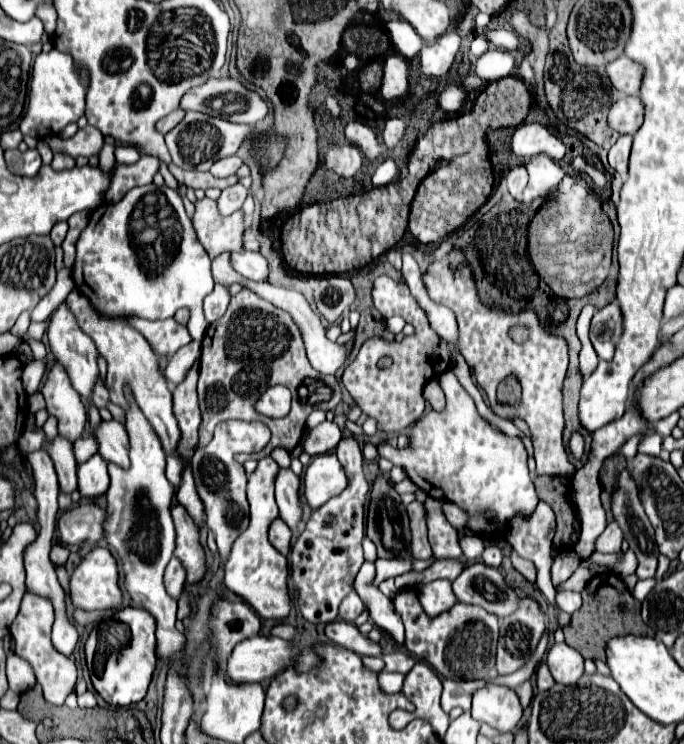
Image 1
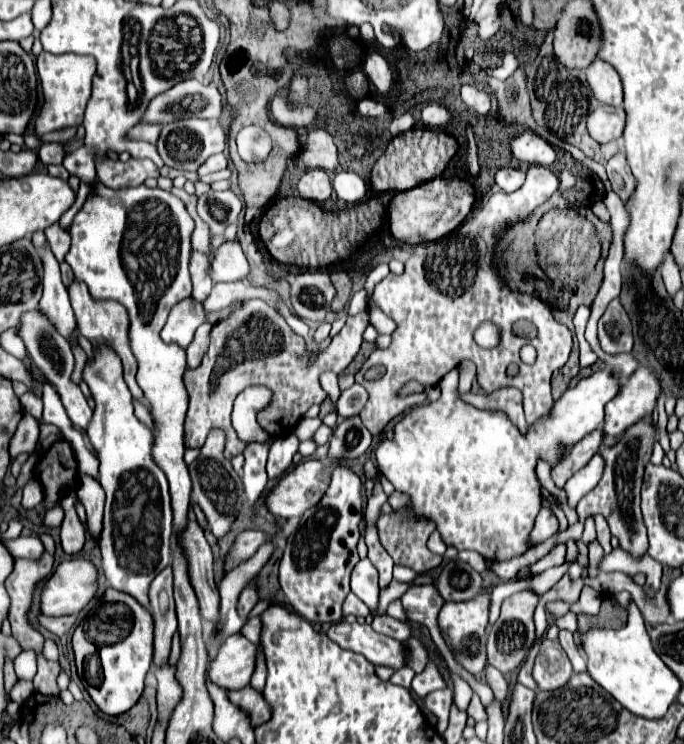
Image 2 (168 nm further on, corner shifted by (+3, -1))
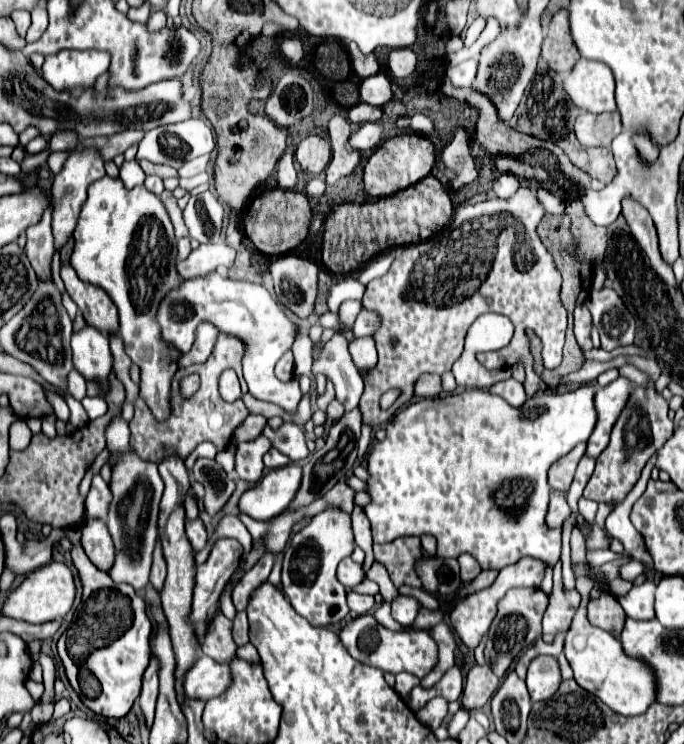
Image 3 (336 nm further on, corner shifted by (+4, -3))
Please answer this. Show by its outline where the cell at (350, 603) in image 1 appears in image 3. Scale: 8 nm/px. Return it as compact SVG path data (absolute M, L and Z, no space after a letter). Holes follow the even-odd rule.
M356 591L348 593L348 607L354 615L364 615L374 609L374 597L370 595L360 595Z

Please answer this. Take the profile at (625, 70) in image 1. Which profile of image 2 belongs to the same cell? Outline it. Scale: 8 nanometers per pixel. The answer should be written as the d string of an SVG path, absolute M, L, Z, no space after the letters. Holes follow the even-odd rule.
M595 59L587 69L587 85L593 93L593 97L605 105L621 107L623 103L623 89L621 89L621 79L617 71L603 59Z

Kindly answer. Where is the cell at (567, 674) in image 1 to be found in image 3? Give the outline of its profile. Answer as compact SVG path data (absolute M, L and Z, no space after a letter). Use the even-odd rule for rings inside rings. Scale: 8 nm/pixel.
M538 655L532 659L528 667L528 677L526 677L526 685L532 701L550 699L558 691L560 683L562 683L562 675L560 675L560 665L556 657Z

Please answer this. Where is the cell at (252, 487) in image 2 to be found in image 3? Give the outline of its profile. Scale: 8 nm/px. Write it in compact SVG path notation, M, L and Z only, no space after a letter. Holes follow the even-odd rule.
M260 435L256 441L240 443L236 451L236 473L242 481L258 483L264 475L264 463L262 457L270 451L272 441L264 435Z

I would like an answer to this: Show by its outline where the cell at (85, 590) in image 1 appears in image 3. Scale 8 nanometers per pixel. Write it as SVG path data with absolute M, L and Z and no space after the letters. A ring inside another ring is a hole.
M50 563L50 565L44 565L42 569L26 575L22 585L8 595L8 599L2 607L2 615L14 617L14 619L24 619L30 623L60 621L70 611L74 599L76 599L76 583L74 583L74 575L72 575L70 567L64 563Z

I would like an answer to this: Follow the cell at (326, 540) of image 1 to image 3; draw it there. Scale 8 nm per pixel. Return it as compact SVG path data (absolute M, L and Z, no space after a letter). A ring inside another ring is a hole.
M328 505L324 511L314 515L298 533L292 535L292 541L284 549L282 563L282 591L288 601L314 627L326 627L340 623L348 615L346 589L338 581L338 565L342 559L350 557L354 551L354 533L352 517L336 505Z

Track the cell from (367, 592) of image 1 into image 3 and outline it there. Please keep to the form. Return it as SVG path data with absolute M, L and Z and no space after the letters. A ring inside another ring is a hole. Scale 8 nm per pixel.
M350 557L342 561L338 567L338 581L342 581L344 587L356 587L366 579L366 571L362 563L354 563Z

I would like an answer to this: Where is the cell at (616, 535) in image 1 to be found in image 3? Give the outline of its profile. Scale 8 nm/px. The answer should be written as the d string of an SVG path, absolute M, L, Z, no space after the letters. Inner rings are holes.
M580 499L578 507L580 507L580 515L582 515L582 517L584 517L588 523L594 523L594 515L596 515L598 503L594 503L594 501L588 501L588 499Z

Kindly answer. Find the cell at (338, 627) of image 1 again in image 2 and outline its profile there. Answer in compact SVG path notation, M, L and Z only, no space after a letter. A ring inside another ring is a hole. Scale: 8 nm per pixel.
M339 621L329 627L327 635L341 649L361 653L373 665L385 665L391 669L401 669L407 665L405 643L373 631L373 627L367 623L351 625L347 621Z

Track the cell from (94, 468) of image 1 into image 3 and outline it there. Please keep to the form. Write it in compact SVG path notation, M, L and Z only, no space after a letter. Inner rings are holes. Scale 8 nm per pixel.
M88 519L82 525L82 547L98 569L110 569L110 563L114 561L114 545L102 519Z

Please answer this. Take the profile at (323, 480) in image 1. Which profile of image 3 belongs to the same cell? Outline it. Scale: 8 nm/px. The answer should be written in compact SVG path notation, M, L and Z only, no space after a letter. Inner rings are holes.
M286 465L282 469L268 471L258 485L248 489L240 497L240 511L260 519L270 521L270 517L278 517L286 511L286 507L294 501L298 489L302 485L302 467Z

